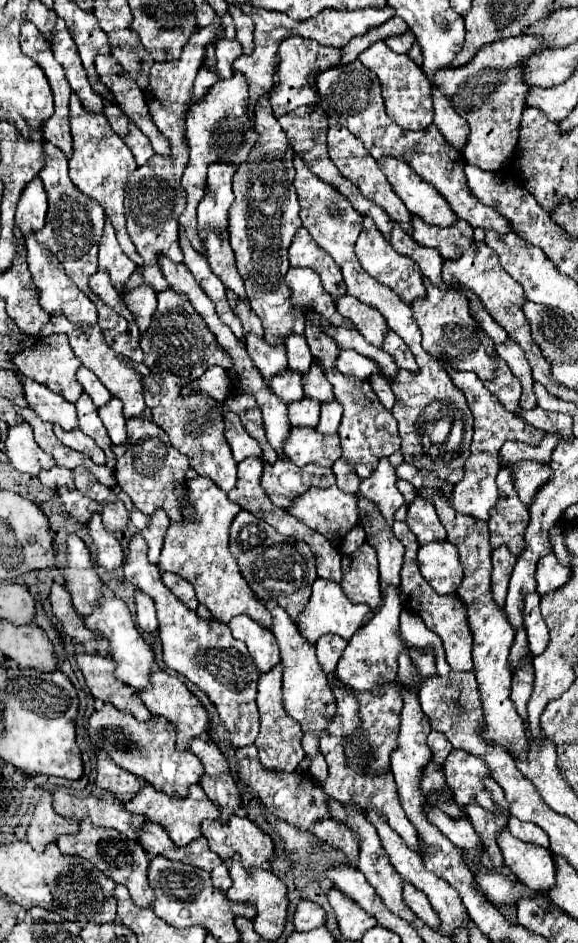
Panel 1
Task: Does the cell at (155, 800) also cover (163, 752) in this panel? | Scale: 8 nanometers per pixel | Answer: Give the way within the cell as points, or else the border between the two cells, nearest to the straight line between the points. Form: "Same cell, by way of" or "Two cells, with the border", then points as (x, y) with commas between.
Two cells, with the border (148, 784), (151, 784), (157, 791), (163, 791), (163, 793), (168, 793), (178, 798), (188, 797), (189, 789), (200, 784)

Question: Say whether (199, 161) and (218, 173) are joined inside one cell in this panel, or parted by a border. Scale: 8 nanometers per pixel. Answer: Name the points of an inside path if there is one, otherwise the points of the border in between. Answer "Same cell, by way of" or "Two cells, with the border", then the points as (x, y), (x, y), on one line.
Two cells, with the border (204, 241), (198, 232), (197, 207), (203, 200), (204, 192), (207, 190), (206, 182), (209, 165), (223, 162), (238, 166)

